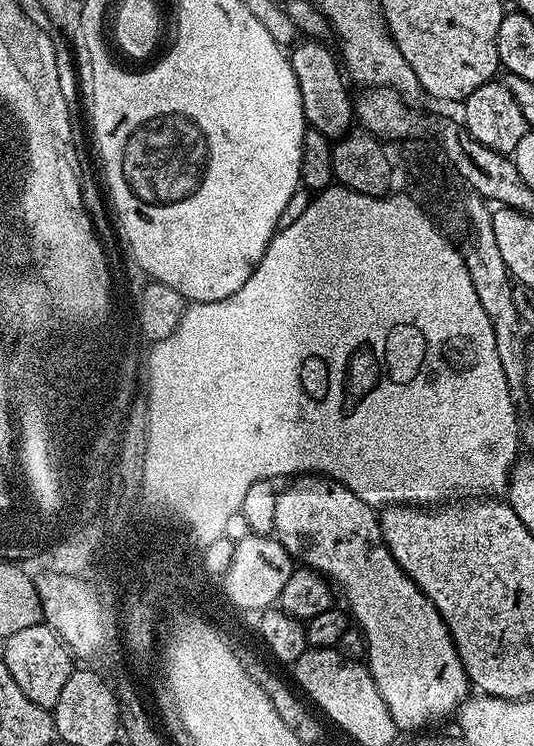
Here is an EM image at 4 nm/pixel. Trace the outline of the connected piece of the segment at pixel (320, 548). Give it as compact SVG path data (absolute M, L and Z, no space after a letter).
M304 474L289 484L292 485L285 492L283 489L276 498L274 535L291 554L293 561L320 573L335 585L339 595L340 592L344 595L343 603L364 637L368 672L374 678L374 686L378 686L378 694L382 694L382 702L386 702L386 710L390 710L390 718L397 729L424 730L427 724L436 724L451 712L453 715L470 695L468 675L458 658L450 630L438 614L434 602L426 598L422 589L404 573L402 566L398 566L390 554L382 538L377 509L327 476Z

